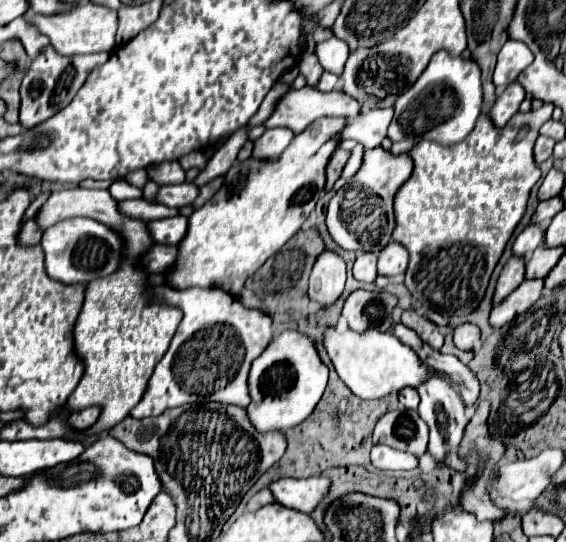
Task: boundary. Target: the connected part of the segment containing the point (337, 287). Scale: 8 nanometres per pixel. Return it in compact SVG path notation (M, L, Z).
M325 248L311 270L309 276L309 298L319 304L335 302L345 286L345 260L337 252Z

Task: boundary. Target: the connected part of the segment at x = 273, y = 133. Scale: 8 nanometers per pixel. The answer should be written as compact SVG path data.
M285 128L265 130L265 134L259 140L255 140L253 158L257 158L257 160L277 160L283 154L283 150L289 146L293 136L295 134L291 130L285 130Z

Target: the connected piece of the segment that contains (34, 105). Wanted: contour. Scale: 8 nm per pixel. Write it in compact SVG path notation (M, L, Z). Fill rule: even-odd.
M47 46L31 62L27 74L23 76L23 84L21 84L21 120L19 120L23 124L23 128L33 128L33 126L45 122L47 118L51 118L53 114L57 114L59 110L63 110L73 100L77 90L83 86L87 74L97 64L103 64L107 58L109 58L107 52L87 54L87 56L61 56L53 50L53 46Z

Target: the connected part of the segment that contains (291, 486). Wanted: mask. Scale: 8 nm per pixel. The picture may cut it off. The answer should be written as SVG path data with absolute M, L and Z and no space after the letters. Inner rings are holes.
M323 476L305 478L305 480L279 478L277 482L269 484L269 490L273 492L273 496L279 504L301 510L305 514L309 514L319 504L319 500L325 496L327 488L329 488L329 480Z

